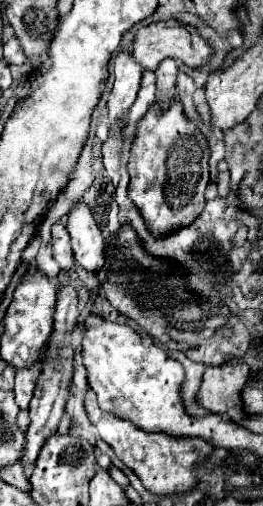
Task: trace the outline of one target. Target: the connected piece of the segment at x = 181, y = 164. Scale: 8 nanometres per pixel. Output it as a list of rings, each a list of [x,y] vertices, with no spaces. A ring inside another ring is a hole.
[[[175,59],[161,61],[155,75],[157,75],[157,103],[165,111],[159,105],[151,105],[145,117],[137,123],[137,135],[133,139],[127,171],[131,175],[129,197],[141,211],[149,231],[157,237],[193,223],[195,217],[199,217],[199,213],[203,211],[205,207],[203,193],[209,183],[211,151],[197,123],[185,115],[181,101],[177,99],[171,101],[171,97],[175,95],[175,77],[177,77]]]

